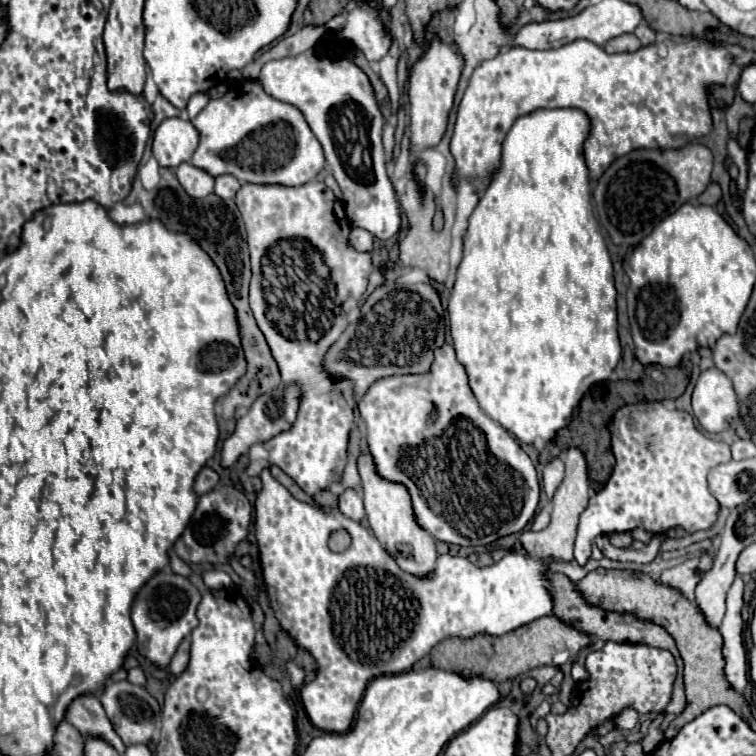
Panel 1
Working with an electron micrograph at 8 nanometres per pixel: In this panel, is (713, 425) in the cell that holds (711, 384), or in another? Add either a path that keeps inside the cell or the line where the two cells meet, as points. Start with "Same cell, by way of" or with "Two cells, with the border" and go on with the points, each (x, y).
Same cell, by way of (710, 405)

